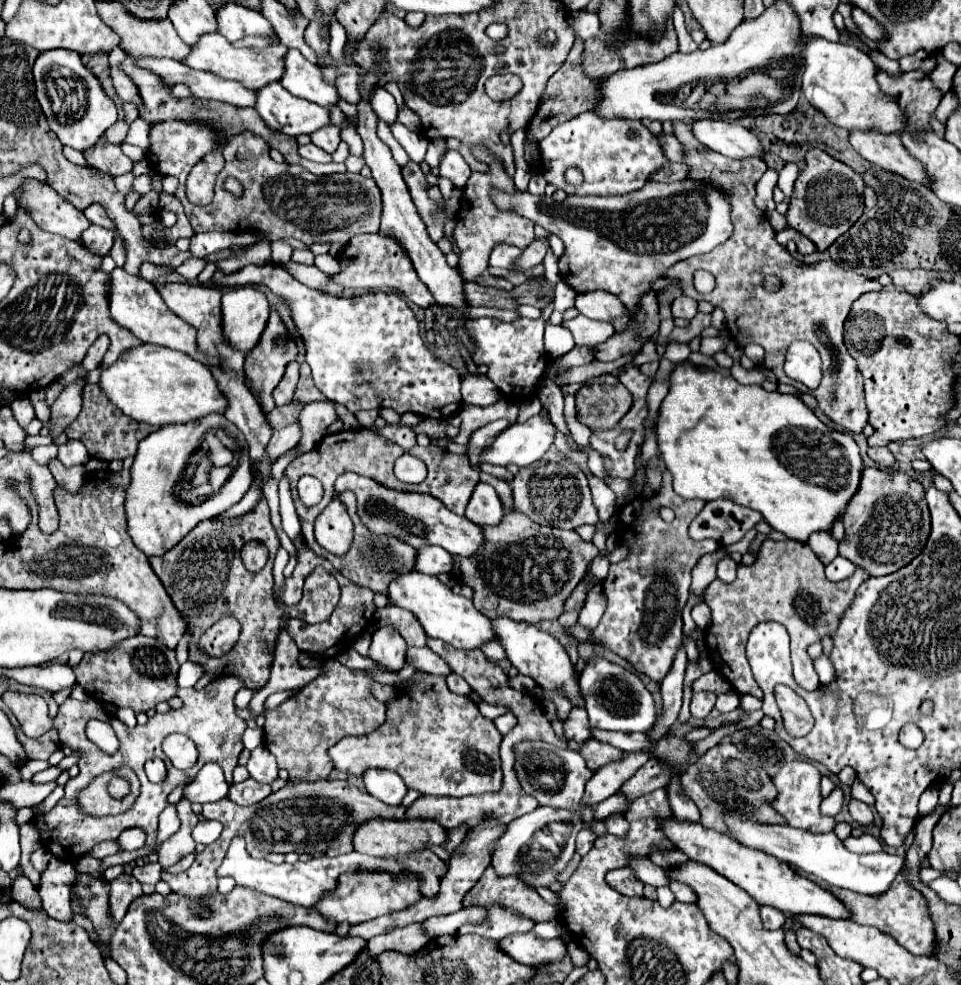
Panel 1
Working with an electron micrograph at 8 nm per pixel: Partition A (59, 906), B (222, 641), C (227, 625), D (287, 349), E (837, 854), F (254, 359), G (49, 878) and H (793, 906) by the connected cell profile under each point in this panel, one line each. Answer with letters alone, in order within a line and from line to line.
A G
B C
D F
E
H

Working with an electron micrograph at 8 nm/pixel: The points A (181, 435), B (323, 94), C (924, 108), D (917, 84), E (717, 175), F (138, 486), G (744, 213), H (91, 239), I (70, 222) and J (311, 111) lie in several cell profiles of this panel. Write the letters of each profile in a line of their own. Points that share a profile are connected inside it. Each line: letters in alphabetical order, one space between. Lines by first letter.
A F
B
C D
E G
H
I
J

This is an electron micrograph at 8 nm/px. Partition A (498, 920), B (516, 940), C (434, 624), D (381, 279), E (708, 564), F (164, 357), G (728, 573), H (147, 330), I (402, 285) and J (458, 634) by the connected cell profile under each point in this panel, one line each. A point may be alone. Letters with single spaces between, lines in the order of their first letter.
A
B
C J
D I
E
F
G
H

